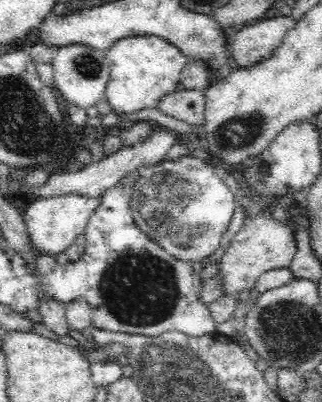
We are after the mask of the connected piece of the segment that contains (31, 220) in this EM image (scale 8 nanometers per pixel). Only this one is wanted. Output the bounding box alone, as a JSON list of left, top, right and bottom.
[23,192,101,259]

